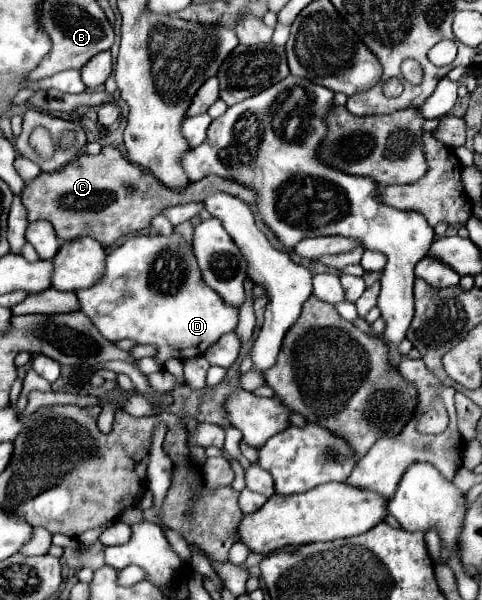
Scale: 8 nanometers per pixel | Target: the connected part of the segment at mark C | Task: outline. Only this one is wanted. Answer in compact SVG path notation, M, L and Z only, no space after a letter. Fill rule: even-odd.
M105 146L97 156L79 156L59 172L39 174L25 186L21 200L27 208L29 222L49 220L61 240L91 236L107 248L121 236L147 228L149 220L163 208L183 202L201 202L209 192L227 192L247 204L257 204L253 188L245 188L245 184L237 184L235 180L225 180L221 176L205 176L181 192L171 190L151 172L129 162L117 148Z

